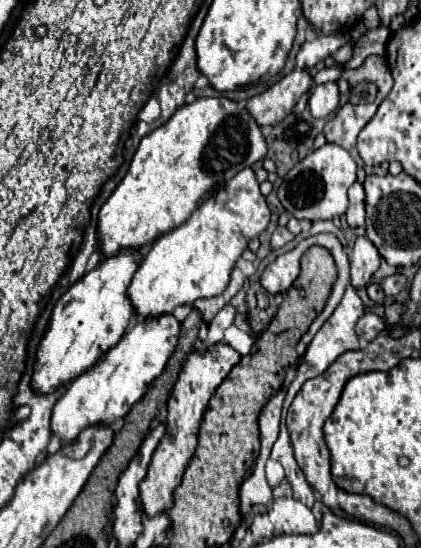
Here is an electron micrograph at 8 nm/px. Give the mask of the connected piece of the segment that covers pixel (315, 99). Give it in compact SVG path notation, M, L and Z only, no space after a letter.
M322 83L316 85L314 93L308 99L310 113L314 117L328 117L332 111L340 107L340 91L336 83Z

